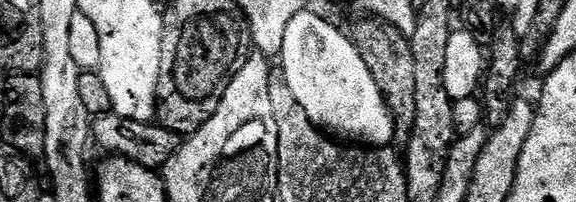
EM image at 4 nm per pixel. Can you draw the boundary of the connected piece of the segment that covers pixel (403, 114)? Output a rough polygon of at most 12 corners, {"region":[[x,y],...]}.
{"region":[[362,18],[352,39],[376,82],[394,139],[405,146],[416,114],[410,37]]}

